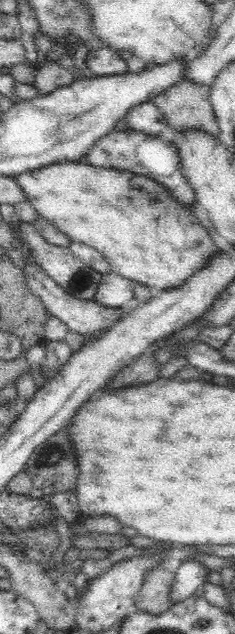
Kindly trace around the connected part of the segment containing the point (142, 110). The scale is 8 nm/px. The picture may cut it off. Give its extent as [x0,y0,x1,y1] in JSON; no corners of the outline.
[122,101,168,137]

